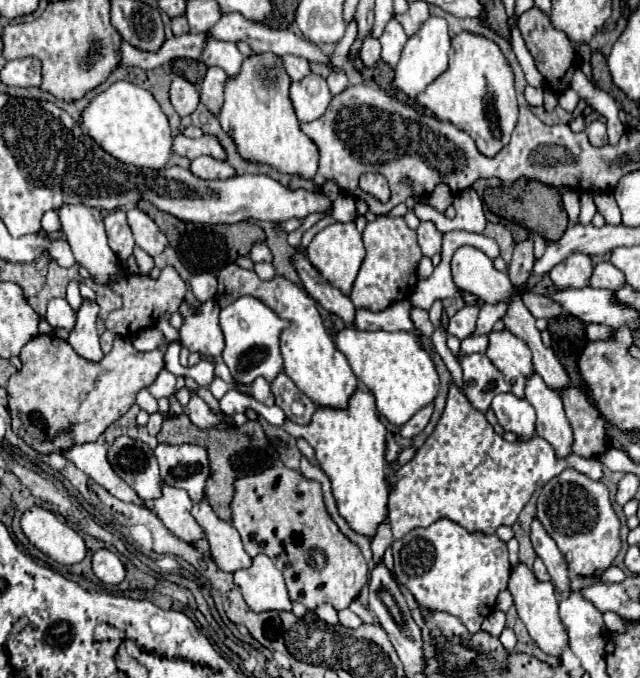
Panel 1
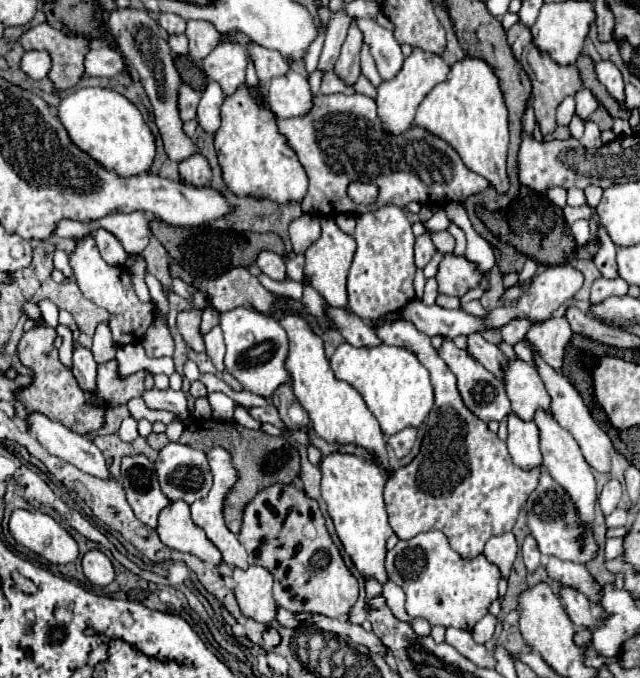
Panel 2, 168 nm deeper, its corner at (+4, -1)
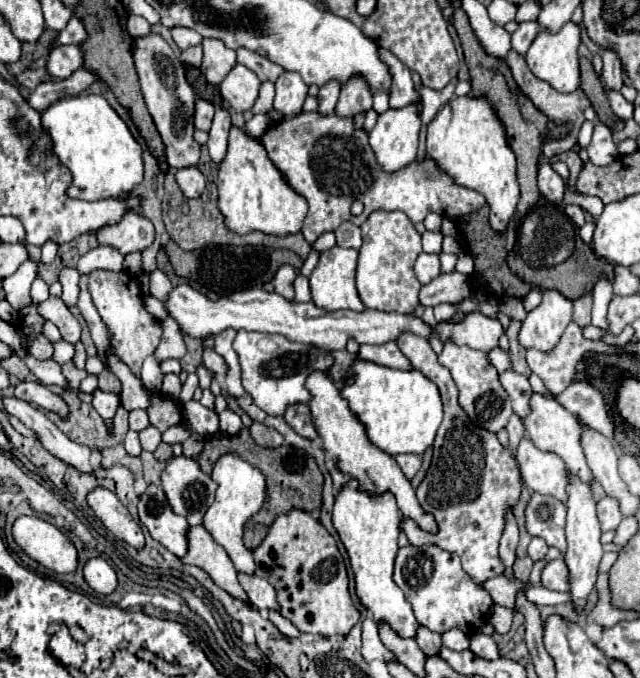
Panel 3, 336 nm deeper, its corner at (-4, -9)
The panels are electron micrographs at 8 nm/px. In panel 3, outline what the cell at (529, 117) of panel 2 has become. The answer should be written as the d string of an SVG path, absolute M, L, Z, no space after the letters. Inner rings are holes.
M542 160L540 170L538 170L538 188L550 202L554 202L554 204L562 202L564 180L552 170L552 166L546 160Z

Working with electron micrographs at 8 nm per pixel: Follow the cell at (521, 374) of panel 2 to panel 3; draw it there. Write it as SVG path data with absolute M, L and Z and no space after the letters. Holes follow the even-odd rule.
M532 394L530 406L532 406L532 412L524 422L526 436L536 444L536 448L540 448L544 452L554 452L556 456L560 456L574 476L578 476L586 484L592 484L594 476L592 476L592 472L590 472L590 468L586 464L582 444L580 444L580 438L586 432L586 426L580 424L580 420L576 416L572 416L562 404L558 404L556 400L548 400L548 398L540 396L540 394Z

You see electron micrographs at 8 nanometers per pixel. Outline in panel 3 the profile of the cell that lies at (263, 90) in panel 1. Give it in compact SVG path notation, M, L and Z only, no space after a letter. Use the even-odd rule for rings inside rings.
M232 128L228 154L222 160L218 174L218 208L230 232L264 232L268 236L290 236L300 232L308 212L308 202L286 184L258 140L246 136L240 128Z

